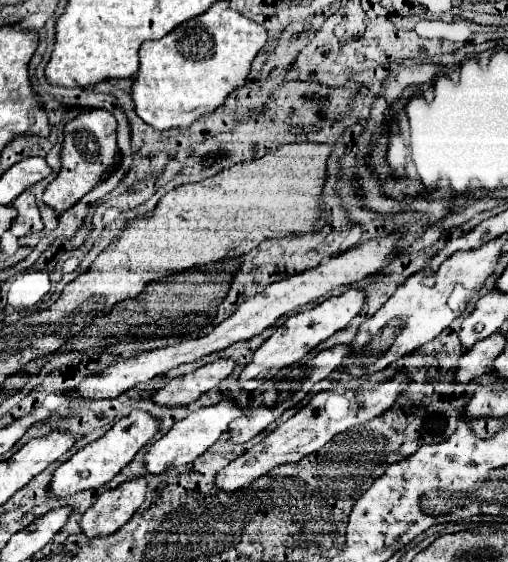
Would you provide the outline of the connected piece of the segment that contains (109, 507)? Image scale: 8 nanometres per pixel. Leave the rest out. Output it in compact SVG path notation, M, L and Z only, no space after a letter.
M144 477L126 481L118 489L102 493L96 501L96 509L90 507L82 515L80 531L90 539L112 535L124 523L130 521L130 517L142 505L144 495L146 495L146 479Z

